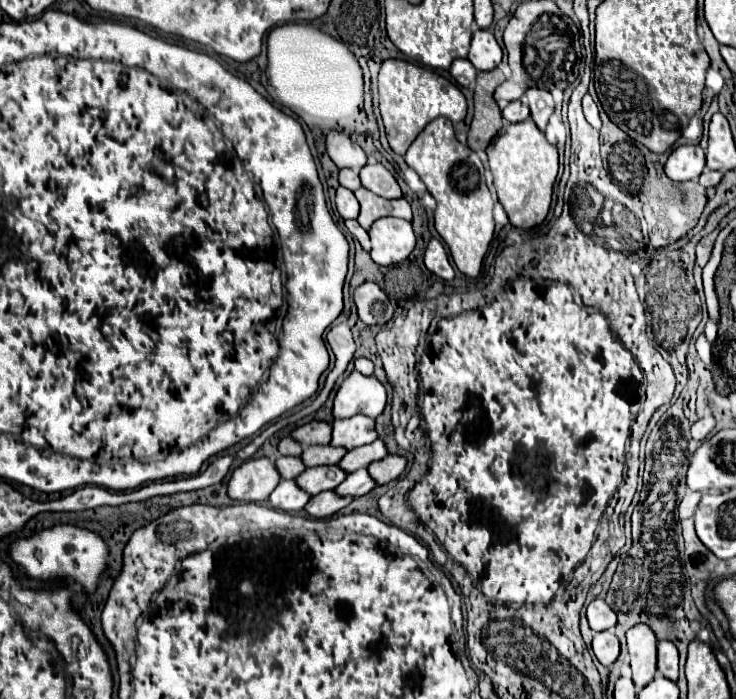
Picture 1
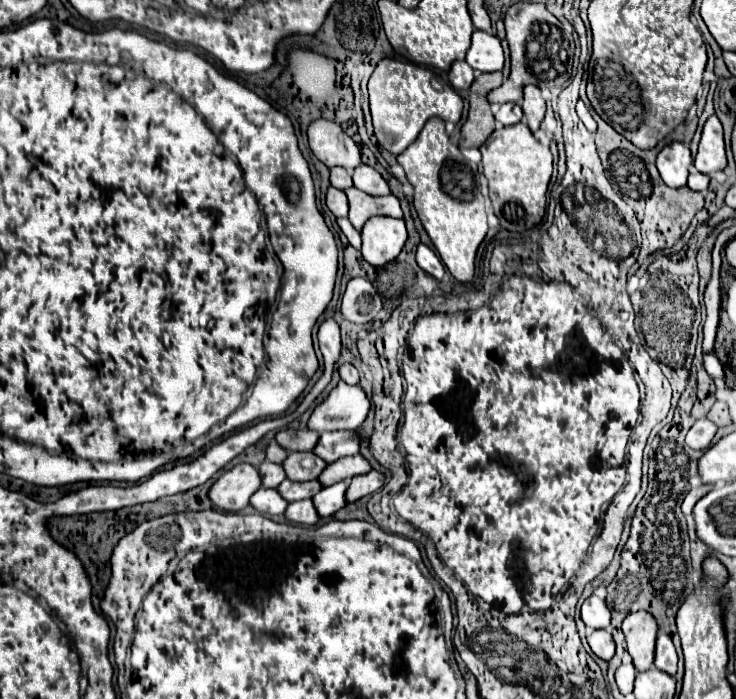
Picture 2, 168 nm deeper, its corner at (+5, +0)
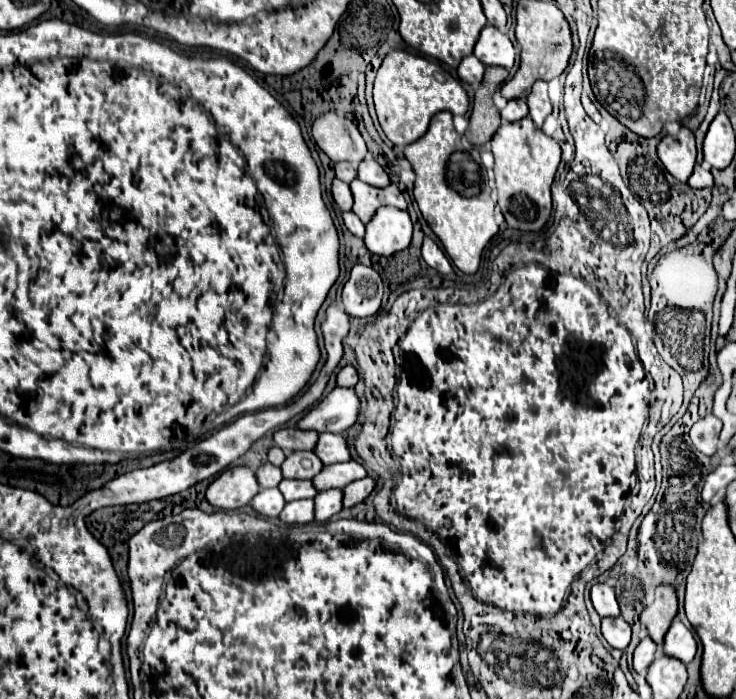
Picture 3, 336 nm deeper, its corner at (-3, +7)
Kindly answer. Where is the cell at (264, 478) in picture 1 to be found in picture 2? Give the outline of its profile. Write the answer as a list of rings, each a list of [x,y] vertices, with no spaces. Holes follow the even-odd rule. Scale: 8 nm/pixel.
[[[236,464],[210,488],[210,500],[226,512],[238,512],[250,504],[250,496],[262,486],[260,472],[252,464]]]

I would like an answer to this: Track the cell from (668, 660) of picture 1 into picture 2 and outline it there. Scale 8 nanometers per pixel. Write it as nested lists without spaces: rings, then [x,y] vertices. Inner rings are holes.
[[[660,632],[656,638],[656,662],[654,664],[658,670],[668,672],[670,676],[676,674],[678,656],[676,656],[676,648],[674,648],[674,644],[666,632]]]

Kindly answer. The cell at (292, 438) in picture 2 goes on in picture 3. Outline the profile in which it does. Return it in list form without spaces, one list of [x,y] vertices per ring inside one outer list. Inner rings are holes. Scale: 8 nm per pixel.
[[[286,427],[274,433],[274,443],[282,451],[312,451],[314,445],[318,443],[318,433],[302,431],[298,427]]]

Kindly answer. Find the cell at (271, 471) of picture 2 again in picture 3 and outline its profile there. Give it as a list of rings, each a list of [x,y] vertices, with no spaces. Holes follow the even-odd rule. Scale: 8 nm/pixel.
[[[264,463],[264,465],[256,471],[256,481],[258,481],[260,489],[278,487],[278,483],[282,481],[282,471],[280,471],[280,467],[274,467],[274,465],[270,465],[270,463]]]

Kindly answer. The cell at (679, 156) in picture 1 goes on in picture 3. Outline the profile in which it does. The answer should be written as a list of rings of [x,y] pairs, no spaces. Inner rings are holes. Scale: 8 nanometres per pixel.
[[[682,125],[676,135],[664,135],[660,139],[656,153],[666,171],[680,183],[686,183],[696,163],[694,133]]]

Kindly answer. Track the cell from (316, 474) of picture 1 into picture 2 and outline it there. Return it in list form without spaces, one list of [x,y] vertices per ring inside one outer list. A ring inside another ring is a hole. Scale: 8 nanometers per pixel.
[[[284,480],[278,486],[278,492],[288,500],[288,502],[296,502],[296,500],[306,500],[312,498],[316,492],[320,492],[324,486],[320,484],[320,480],[308,480],[308,482],[296,482],[296,480]]]

